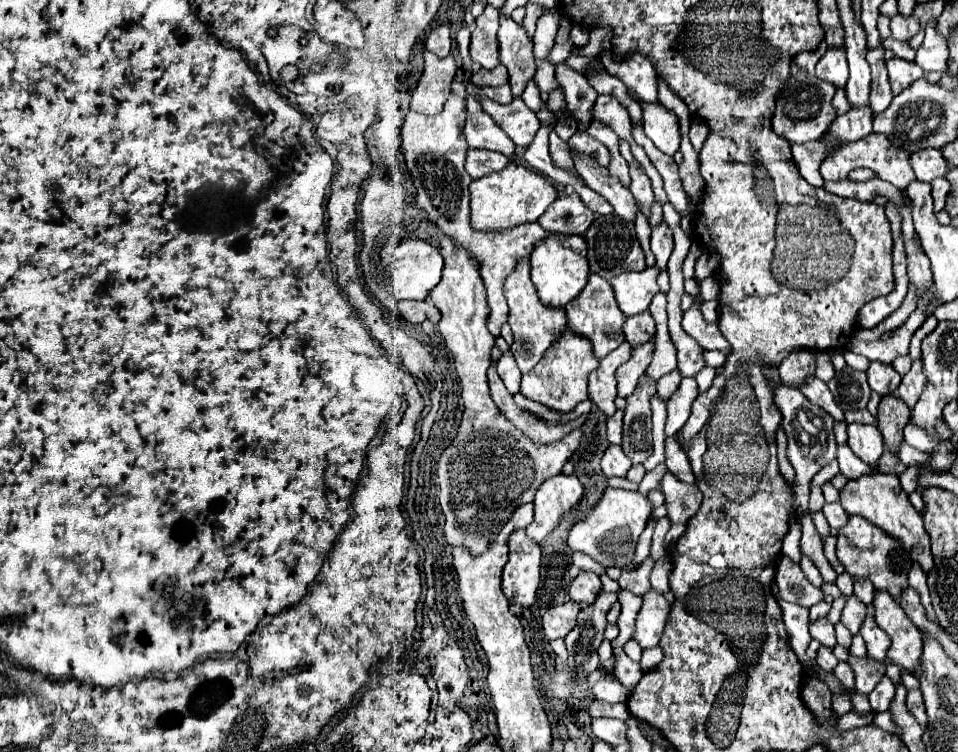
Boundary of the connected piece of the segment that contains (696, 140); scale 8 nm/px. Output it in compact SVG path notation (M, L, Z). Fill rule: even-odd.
M691 118L689 138L691 138L691 144L693 144L693 148L695 148L697 152L701 152L703 144L705 144L705 140L707 140L707 132L709 132L709 128L707 128L707 124L703 124L703 120Z

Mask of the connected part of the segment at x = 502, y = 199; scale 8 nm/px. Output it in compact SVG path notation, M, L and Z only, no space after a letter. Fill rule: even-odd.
M509 162L507 168L483 176L481 180L473 180L471 186L471 228L481 232L503 232L519 224L537 222L537 218L555 202L557 190L547 182L545 176Z

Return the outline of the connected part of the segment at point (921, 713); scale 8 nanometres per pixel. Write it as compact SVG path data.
M911 690L909 694L907 694L907 710L917 718L917 722L919 722L919 726L921 728L925 728L925 724L927 724L927 714L925 714L925 706L923 706L923 696L921 696L921 692L919 690Z

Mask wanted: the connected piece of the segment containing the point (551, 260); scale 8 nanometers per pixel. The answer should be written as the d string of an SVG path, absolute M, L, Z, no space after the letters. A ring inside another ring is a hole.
M549 234L547 240L535 246L531 254L531 280L537 288L539 300L545 306L565 308L587 286L587 278L589 278L589 264L587 264L587 244L583 236Z

